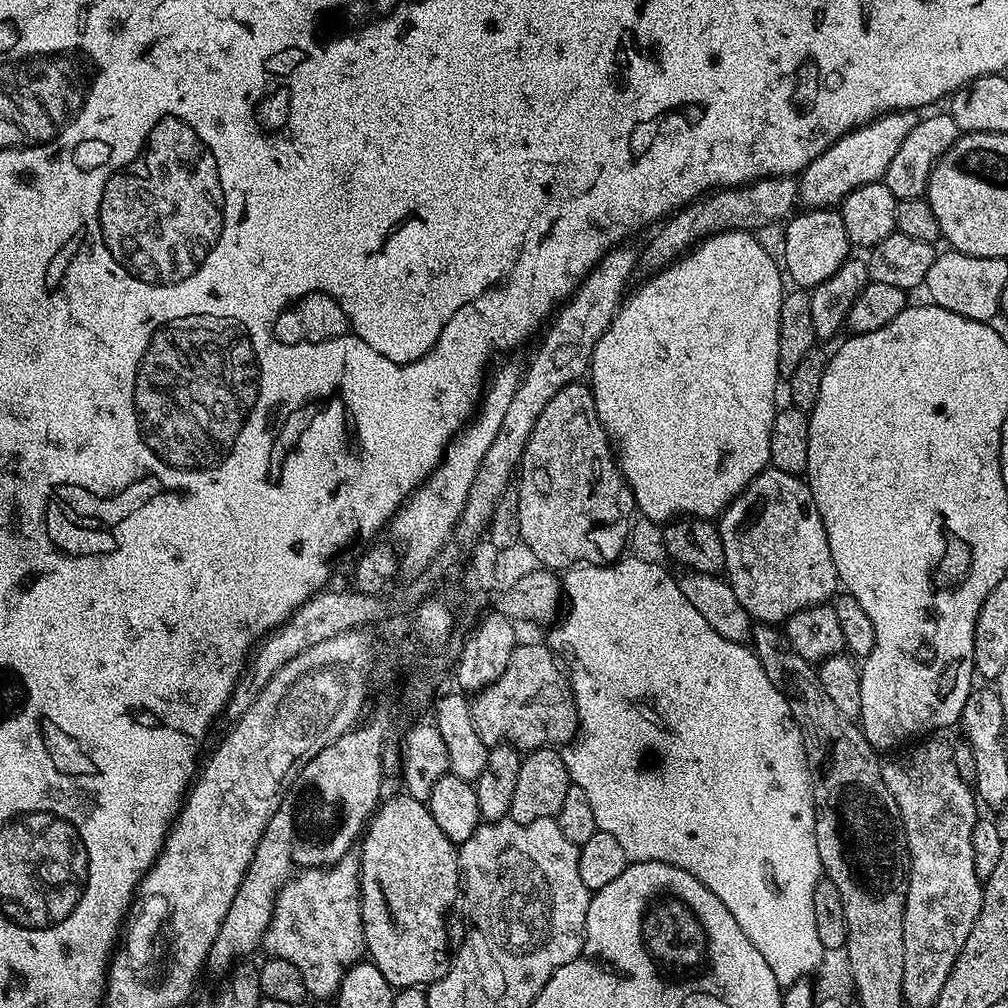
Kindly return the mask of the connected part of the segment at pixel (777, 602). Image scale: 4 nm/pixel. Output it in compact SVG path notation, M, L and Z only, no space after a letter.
M771 466L765 468L728 503L719 517L718 527L727 582L753 621L780 626L798 614L798 610L831 601L837 595L834 558L830 558L822 514L818 514L814 494L800 476L791 476Z

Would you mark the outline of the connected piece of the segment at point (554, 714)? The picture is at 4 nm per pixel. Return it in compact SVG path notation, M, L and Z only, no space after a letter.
M517 643L502 676L490 686L475 693L470 700L472 721L478 730L478 738L482 738L484 744L495 746L505 743L521 750L531 750L545 746L564 746L577 735L580 719L572 697L572 686L561 661L559 664L556 660L559 660L557 653L553 652L547 643Z

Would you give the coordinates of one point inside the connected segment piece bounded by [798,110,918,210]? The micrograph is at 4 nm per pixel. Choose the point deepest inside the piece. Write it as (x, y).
(861, 157)

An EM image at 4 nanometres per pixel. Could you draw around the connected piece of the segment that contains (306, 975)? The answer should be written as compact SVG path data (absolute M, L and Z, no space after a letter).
M349 854L341 857L338 862L329 864L327 868L306 868L297 871L293 875L292 879L282 886L280 893L276 896L276 905L272 911L272 921L270 926L266 930L264 939L262 941L263 951L268 951L269 957L277 956L282 958L286 962L294 962L294 966L298 966L298 970L302 974L302 982L306 982L306 990L308 996L324 1000L327 998L335 997L336 991L340 989L340 983L344 975L348 973L348 970L355 966L355 964L361 963L365 959L366 949L364 947L364 931L362 930L362 906L360 905L360 857L356 854Z

